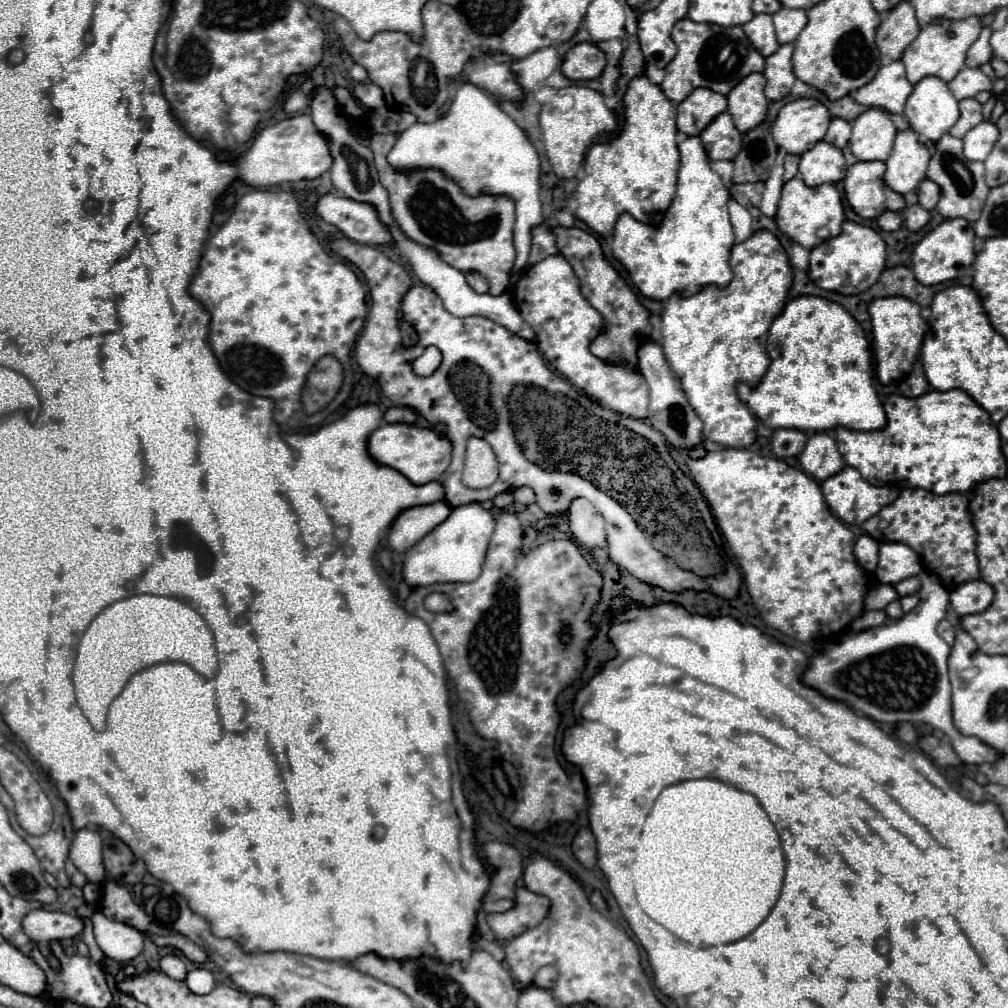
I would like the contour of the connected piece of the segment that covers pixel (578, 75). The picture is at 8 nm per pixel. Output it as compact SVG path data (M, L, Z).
M581 42L575 44L563 60L563 74L569 80L591 80L599 78L605 68L605 54L599 50L597 44Z

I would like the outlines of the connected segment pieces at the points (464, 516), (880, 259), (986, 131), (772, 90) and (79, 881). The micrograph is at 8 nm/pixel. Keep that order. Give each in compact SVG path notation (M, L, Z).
M477 502L457 506L449 518L435 526L421 542L417 542L403 562L403 578L409 586L431 586L437 582L473 582L481 574L489 538L495 530L495 518Z
M845 222L843 232L839 236L825 240L823 244L811 250L809 278L823 290L839 294L861 294L879 280L881 272L885 270L885 260L885 242L873 228L857 222Z
M981 122L979 126L971 128L963 138L965 158L983 162L989 156L989 152L993 150L997 138L999 138L999 130L993 122Z
M783 44L775 54L767 58L765 64L765 96L769 100L781 100L789 96L793 84L795 84L795 74L793 74L793 64L791 64L791 54L793 54L793 44Z
M67 860L67 864L65 864L65 870L67 870L67 874L69 874L69 880L71 880L71 884L75 884L77 888L83 888L85 884L87 884L87 878Z

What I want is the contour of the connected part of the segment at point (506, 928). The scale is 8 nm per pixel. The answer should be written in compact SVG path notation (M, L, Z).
M517 886L517 902L513 910L487 916L487 924L497 940L511 940L517 934L535 928L549 912L549 900L545 896L529 892L525 886Z

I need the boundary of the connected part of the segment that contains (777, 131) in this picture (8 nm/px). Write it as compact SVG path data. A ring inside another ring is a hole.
M799 98L785 104L771 128L773 140L789 154L801 156L823 140L831 122L827 108L813 98Z

